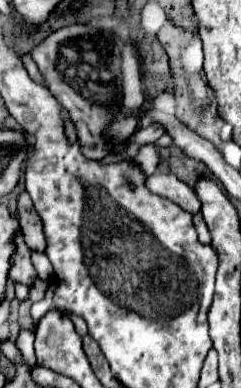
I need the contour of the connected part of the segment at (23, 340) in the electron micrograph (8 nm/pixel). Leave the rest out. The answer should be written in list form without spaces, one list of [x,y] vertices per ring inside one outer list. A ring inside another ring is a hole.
[[[22,329],[20,335],[18,335],[18,341],[16,341],[16,347],[20,349],[20,353],[22,353],[22,357],[24,357],[24,361],[28,365],[36,365],[36,357],[34,357],[32,343],[34,343],[34,333]]]

